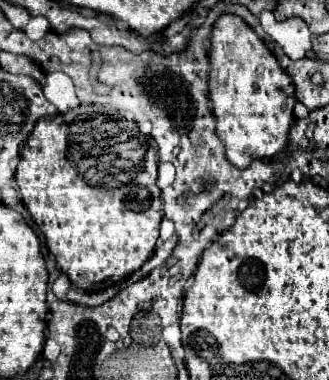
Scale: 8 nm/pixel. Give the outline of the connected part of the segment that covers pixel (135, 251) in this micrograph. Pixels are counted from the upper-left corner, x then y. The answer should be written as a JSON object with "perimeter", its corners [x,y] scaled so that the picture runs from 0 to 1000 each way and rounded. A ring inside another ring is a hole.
{"perimeter":[[[243,276],[225,297],[188,297],[188,303],[170,303],[164,313],[122,313],[109,324],[97,361],[85,361],[85,371],[73,371],[73,382],[61,392],[61,429],[49,439],[49,487],[61,497],[67,529],[73,529],[79,550],[91,555],[103,587],[134,613],[152,666],[170,671],[170,692],[182,697],[188,718],[213,734],[219,750],[231,750],[243,761],[274,761],[280,750],[322,739],[322,734],[359,745],[359,739],[383,734],[395,718],[419,713],[450,687],[450,676],[462,671],[462,661],[474,650],[480,597],[492,582],[492,513],[486,513],[486,497],[474,482],[474,439],[480,439],[480,408],[474,408],[474,392],[462,387],[456,361],[438,355],[407,318],[389,318],[377,303],[365,303],[340,282]]]}

